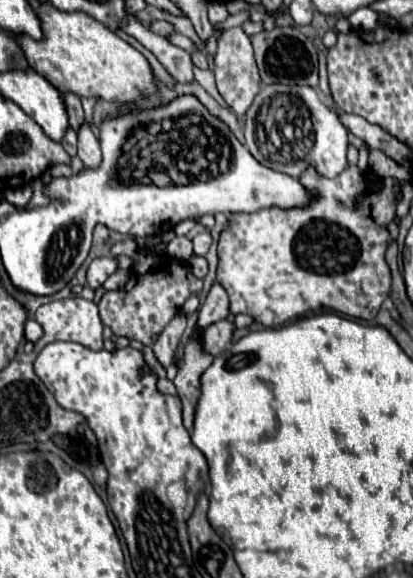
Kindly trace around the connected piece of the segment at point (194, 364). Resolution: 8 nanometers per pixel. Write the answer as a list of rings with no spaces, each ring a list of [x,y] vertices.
[[[197,333],[191,335],[189,341],[185,343],[185,357],[179,367],[179,373],[173,379],[177,387],[177,397],[183,403],[183,425],[187,431],[193,429],[193,407],[197,405],[197,395],[201,389],[199,383],[201,371],[205,371],[205,367],[209,367],[211,361],[213,357],[203,351],[199,335]]]

